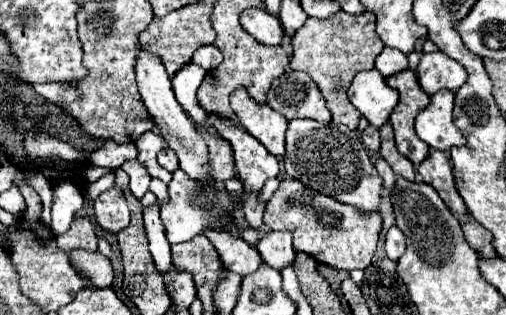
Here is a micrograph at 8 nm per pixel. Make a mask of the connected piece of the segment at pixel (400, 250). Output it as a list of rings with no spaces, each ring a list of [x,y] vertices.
[[[392,226],[386,234],[386,254],[390,260],[398,260],[406,250],[406,238],[398,226]]]

